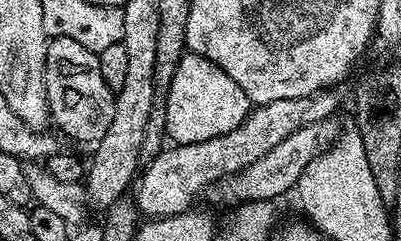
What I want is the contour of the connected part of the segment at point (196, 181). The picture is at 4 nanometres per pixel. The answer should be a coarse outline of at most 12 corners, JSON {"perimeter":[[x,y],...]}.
{"perimeter":[[339,88],[255,106],[231,132],[164,147],[134,185],[153,220],[190,209],[297,129]]}

